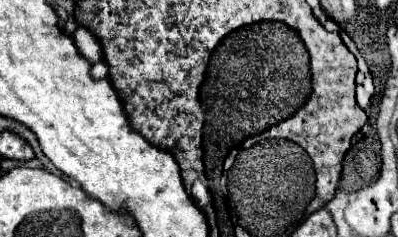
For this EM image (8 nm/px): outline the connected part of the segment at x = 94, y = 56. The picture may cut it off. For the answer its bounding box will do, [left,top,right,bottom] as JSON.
[73,28,101,64]

